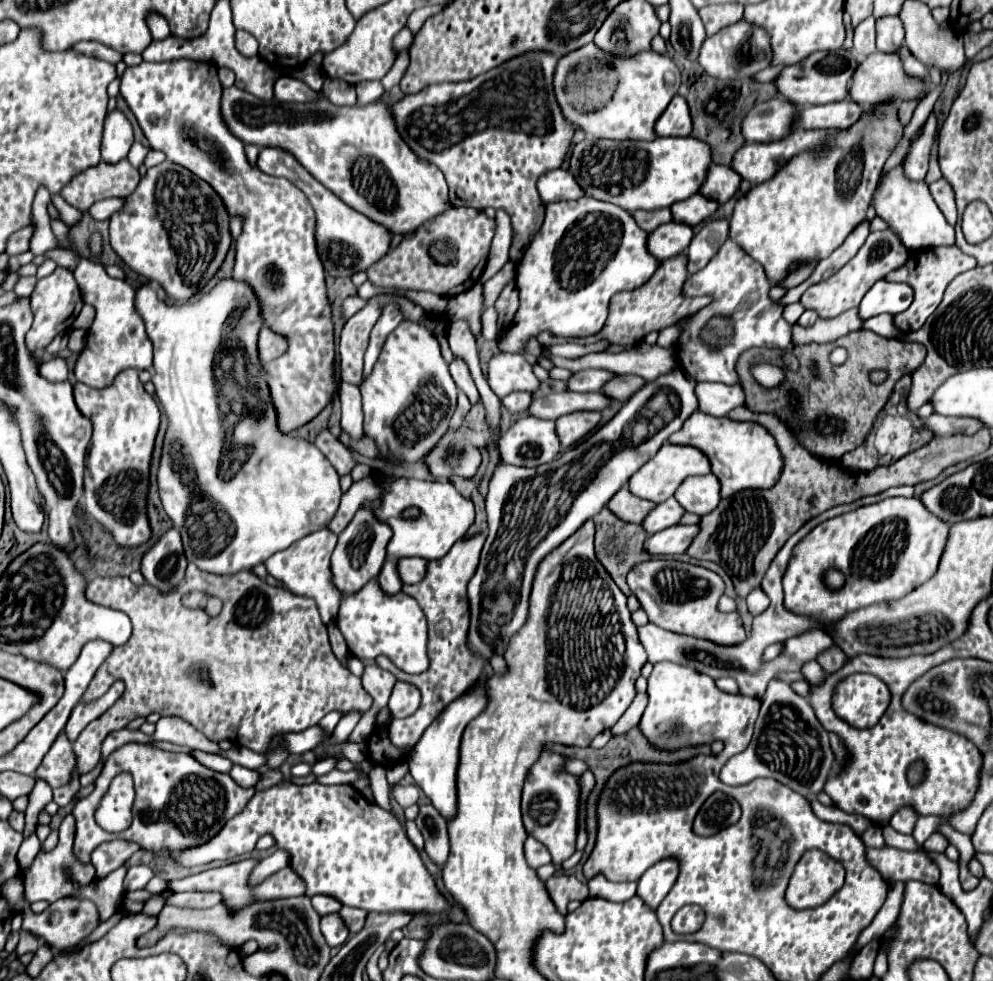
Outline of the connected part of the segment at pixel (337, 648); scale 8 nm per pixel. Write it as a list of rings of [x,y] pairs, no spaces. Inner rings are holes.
[[[331,622],[327,629],[333,653],[342,664],[348,652],[346,641],[335,622]]]

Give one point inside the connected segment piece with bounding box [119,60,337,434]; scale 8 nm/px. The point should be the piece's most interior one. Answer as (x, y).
(176, 103)

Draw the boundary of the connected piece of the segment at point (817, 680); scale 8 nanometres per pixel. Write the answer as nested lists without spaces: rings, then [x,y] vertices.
[[[809,662],[801,672],[805,674],[805,678],[807,678],[807,682],[811,686],[821,686],[825,682],[825,678],[827,678],[827,672],[817,662]]]

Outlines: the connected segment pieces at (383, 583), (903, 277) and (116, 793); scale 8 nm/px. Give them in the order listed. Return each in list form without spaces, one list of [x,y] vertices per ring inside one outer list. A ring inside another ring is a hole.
[[[387,558],[381,572],[379,572],[379,586],[385,590],[385,592],[391,592],[391,594],[397,594],[403,586],[403,582],[399,580],[399,574],[397,574],[397,562]]]
[[[957,246],[921,248],[921,250],[909,252],[907,262],[905,262],[903,266],[895,268],[895,272],[889,272],[889,274],[885,276],[885,280],[889,280],[889,282],[905,282],[905,284],[909,284],[909,286],[913,288],[913,292],[915,292],[913,304],[911,304],[905,312],[901,312],[901,314],[895,316],[895,326],[897,326],[901,332],[905,332],[905,334],[907,334],[907,332],[913,332],[913,330],[919,330],[919,328],[925,324],[925,320],[937,310],[937,306],[939,306],[939,302],[941,302],[941,298],[943,298],[943,292],[945,292],[945,288],[949,286],[949,282],[951,282],[957,274],[961,274],[961,272],[965,272],[965,270],[971,270],[971,268],[975,268],[975,266],[977,266],[977,262],[975,262],[971,256],[963,254]]]
[[[119,774],[111,782],[107,794],[103,796],[95,820],[107,832],[121,832],[131,824],[131,804],[135,798],[133,780],[129,774]]]

